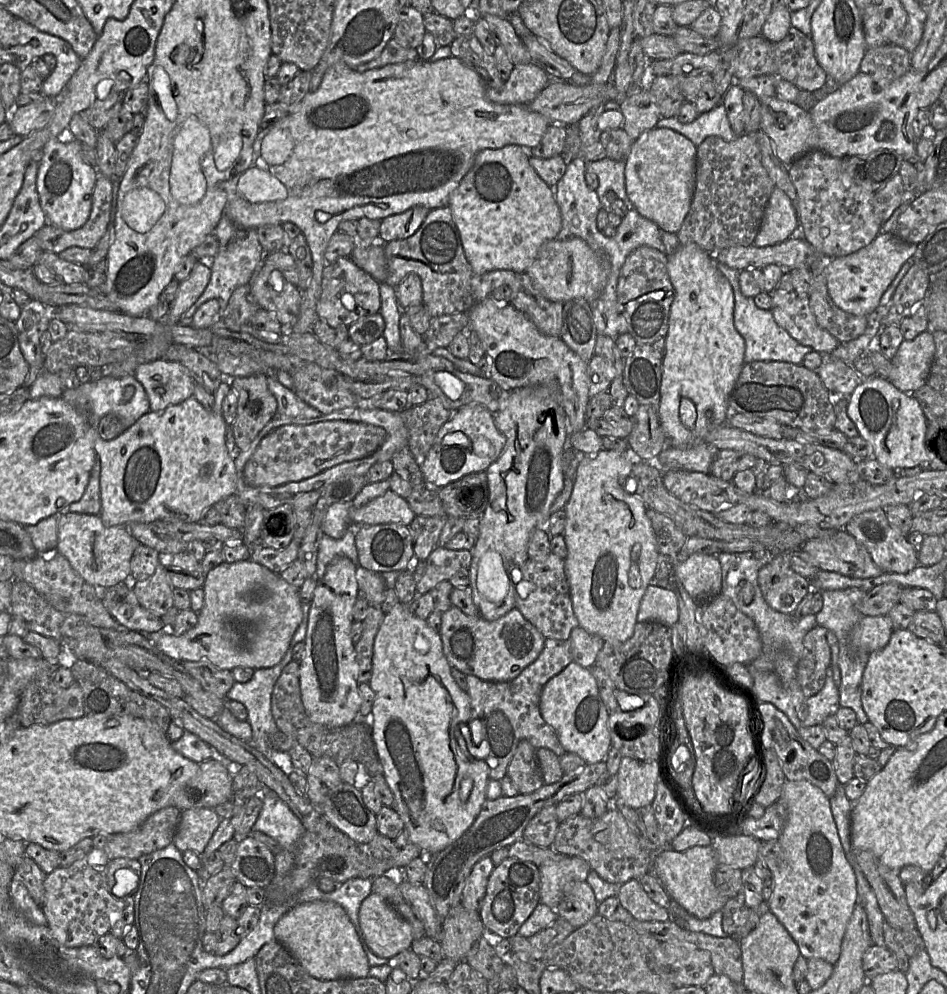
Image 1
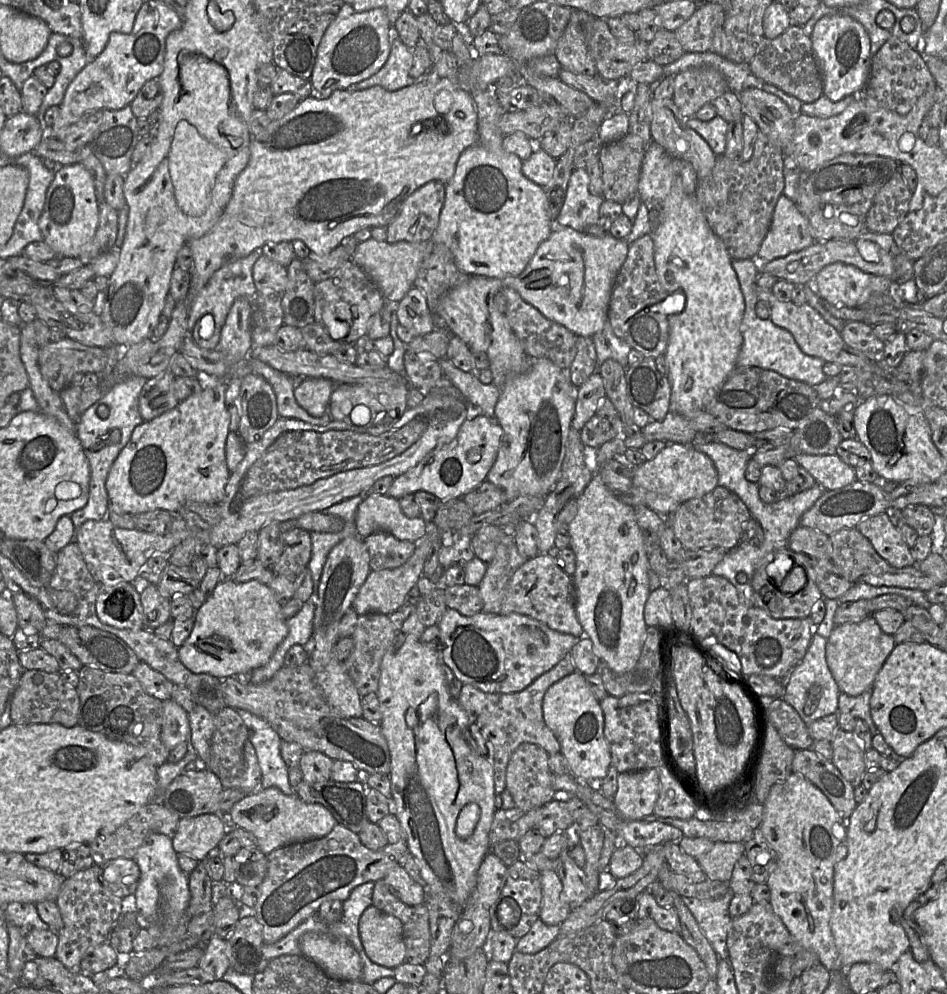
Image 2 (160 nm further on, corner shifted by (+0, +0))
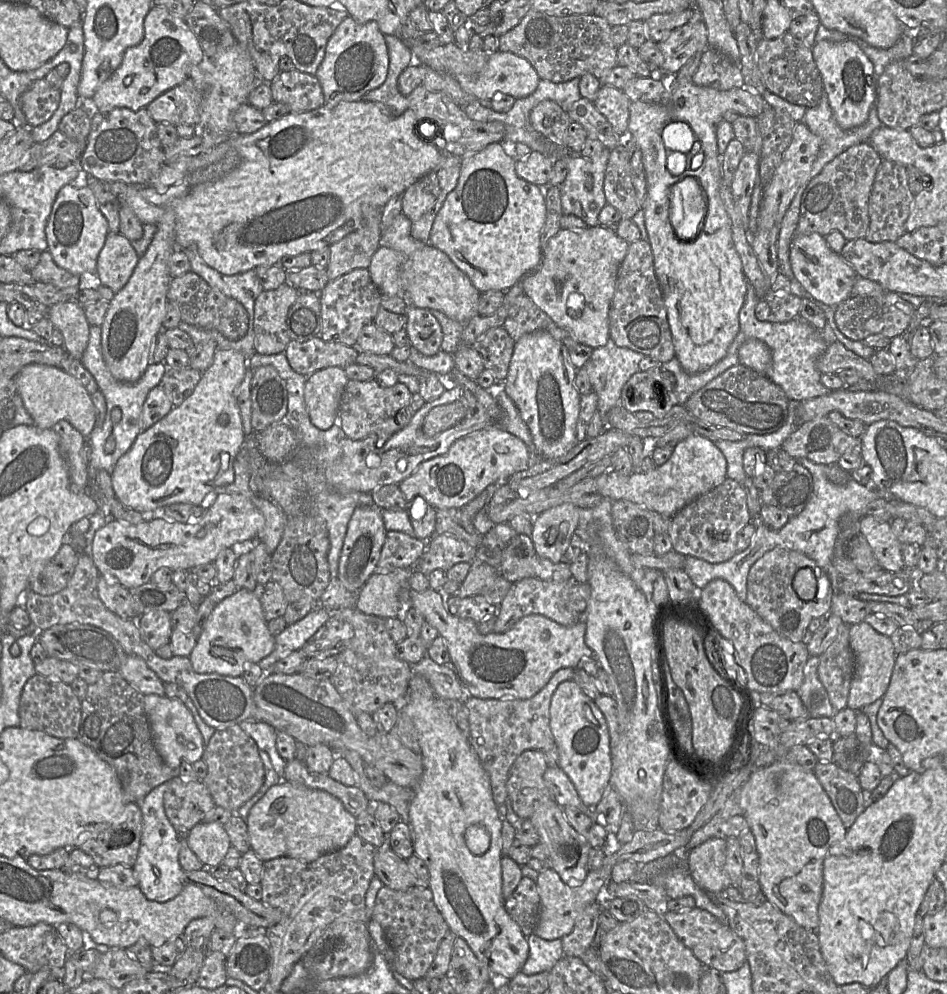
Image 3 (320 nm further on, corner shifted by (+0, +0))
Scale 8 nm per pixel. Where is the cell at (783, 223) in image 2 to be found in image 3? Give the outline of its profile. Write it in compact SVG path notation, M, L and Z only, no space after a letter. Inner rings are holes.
M818 233L795 235L790 244L789 259L796 279L817 301L837 307L851 296L858 275L840 254L831 250L824 236Z

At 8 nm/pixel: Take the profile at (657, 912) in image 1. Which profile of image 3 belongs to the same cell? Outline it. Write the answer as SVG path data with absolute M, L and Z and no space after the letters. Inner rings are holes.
M662 907L662 917L705 968L721 973L732 972L741 968L747 961L744 941L727 922L719 921L708 911L695 907L684 912L671 912Z

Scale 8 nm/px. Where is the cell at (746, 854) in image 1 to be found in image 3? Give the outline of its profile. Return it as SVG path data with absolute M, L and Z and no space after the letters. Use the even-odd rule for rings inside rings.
M709 839L686 855L690 875L705 892L723 892L731 885L725 871L726 839Z

